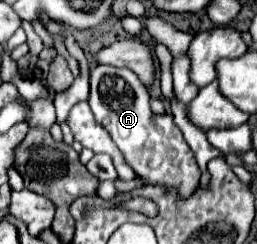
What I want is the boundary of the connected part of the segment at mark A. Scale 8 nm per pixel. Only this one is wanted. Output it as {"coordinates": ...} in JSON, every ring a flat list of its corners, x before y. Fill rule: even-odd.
{"coordinates":[[97,64,91,70,89,106,95,120,123,152,123,158,133,168,135,176,145,178,145,184,175,188,179,200,185,200,185,196,191,196,199,188,201,170,181,130,175,126,173,116,157,116,151,112,149,92,129,68]]}

